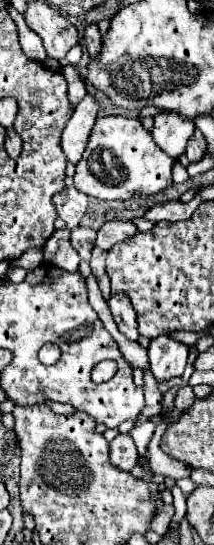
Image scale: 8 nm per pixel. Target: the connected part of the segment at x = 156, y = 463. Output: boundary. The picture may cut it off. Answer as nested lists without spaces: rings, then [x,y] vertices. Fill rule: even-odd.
[[[162,421],[155,430],[155,436],[149,444],[149,452],[147,452],[147,458],[149,458],[149,466],[153,470],[153,474],[161,474],[161,476],[167,476],[167,478],[173,478],[173,480],[179,480],[179,478],[185,478],[189,476],[191,468],[181,464],[179,460],[171,458],[171,456],[165,456],[165,452],[159,448],[159,440],[161,440],[161,434],[165,434],[167,430],[167,424]]]

